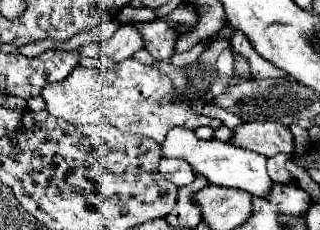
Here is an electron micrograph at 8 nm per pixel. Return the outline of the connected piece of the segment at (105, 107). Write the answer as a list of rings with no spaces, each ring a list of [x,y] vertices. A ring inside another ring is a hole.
[[[135,58],[117,63],[113,68],[83,68],[77,66],[65,80],[53,82],[43,88],[41,96],[47,102],[47,112],[65,122],[83,124],[111,124],[127,134],[149,136],[159,144],[173,126],[185,126],[195,130],[199,126],[221,128],[223,122],[197,112],[191,112],[179,104],[179,94],[173,82],[159,74],[153,66],[145,66]]]

